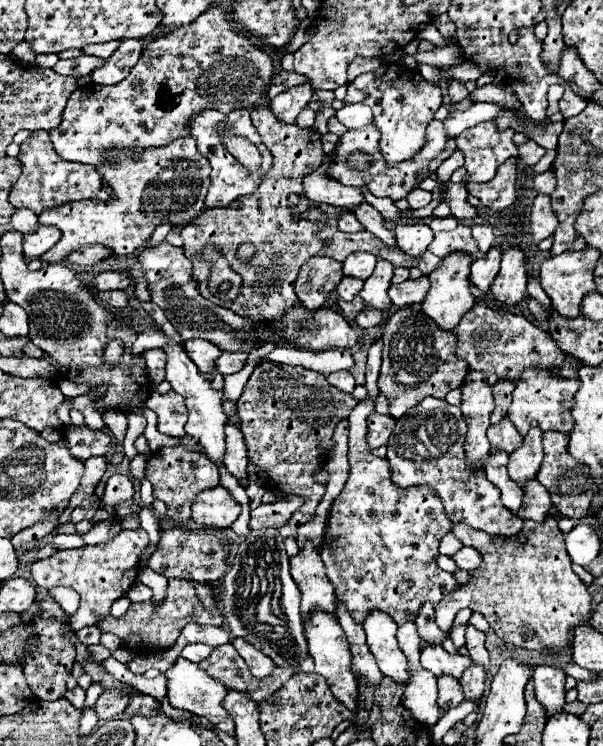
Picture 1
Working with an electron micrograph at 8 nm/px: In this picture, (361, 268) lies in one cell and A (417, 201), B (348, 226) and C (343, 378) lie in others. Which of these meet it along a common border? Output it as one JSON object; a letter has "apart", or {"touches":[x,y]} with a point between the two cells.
{"A":"apart","B":"apart","C":"apart"}

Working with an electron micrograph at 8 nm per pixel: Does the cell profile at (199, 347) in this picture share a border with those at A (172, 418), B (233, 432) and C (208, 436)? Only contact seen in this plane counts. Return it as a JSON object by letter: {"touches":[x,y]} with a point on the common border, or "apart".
{"A":"apart","B":"apart","C":{"touches":[193,362]}}

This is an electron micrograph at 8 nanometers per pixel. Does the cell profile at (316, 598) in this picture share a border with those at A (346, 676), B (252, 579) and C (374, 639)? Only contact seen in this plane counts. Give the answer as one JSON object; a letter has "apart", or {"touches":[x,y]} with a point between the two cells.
{"A":{"touches":[318,608]},"B":{"touches":[297,589]},"C":"apart"}

